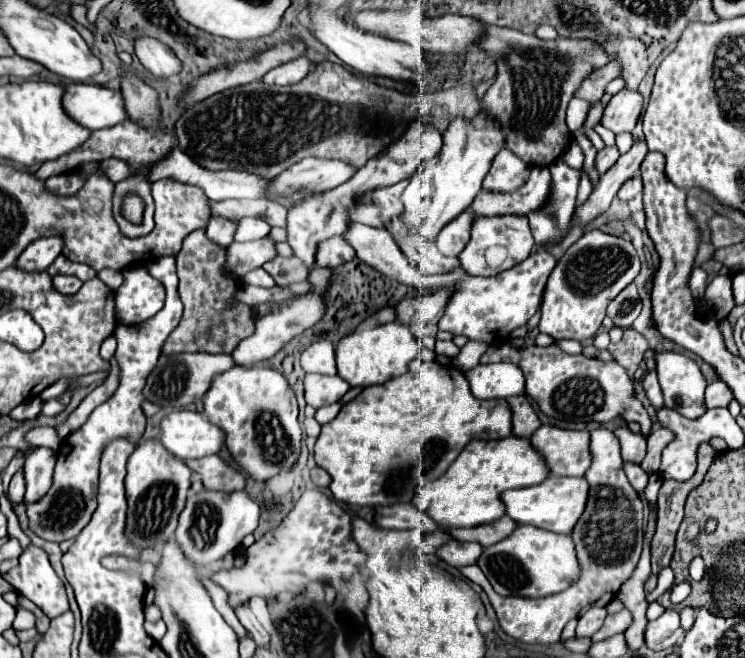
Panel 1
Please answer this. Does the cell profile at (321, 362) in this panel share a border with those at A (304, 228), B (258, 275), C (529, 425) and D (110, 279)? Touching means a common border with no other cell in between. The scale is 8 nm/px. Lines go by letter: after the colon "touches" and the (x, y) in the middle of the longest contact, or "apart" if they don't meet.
A: apart
B: apart
C: apart
D: apart

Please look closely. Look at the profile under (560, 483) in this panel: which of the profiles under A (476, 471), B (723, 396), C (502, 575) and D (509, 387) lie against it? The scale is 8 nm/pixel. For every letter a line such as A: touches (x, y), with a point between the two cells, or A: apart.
A: touches (518, 487)
B: apart
C: touches (543, 528)
D: apart

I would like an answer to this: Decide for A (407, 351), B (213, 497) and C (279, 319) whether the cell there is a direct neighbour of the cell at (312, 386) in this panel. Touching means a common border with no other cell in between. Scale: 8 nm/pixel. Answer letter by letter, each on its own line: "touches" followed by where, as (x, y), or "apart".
A: touches (344, 379)
B: apart
C: apart

